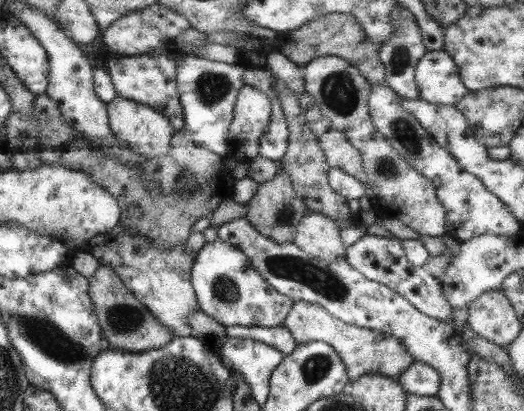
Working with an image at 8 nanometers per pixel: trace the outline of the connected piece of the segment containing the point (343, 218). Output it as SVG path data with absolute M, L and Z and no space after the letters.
M265 66L272 79L272 89L276 93L276 98L284 111L286 122L289 128L288 148L285 155L278 164L288 173L292 188L299 197L303 198L303 203L311 212L319 212L329 216L338 225L339 229L349 227L349 218L356 219L349 210L348 199L335 193L328 183L329 164L326 162L325 154L321 149L318 138L313 134L307 123L306 117L302 114L302 109L298 100L298 95L291 91L287 84L284 84L267 66Z

